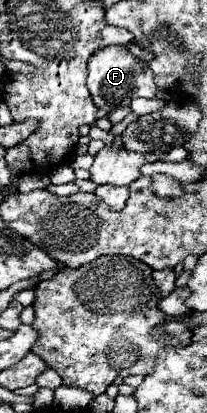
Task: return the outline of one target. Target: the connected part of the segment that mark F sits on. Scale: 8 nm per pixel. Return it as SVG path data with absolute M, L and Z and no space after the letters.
M108 46L108 48L96 50L88 60L86 86L92 94L94 104L108 112L116 110L118 106L130 106L130 102L138 96L154 98L156 94L152 70L142 60L138 60L134 54L130 54L126 46Z

